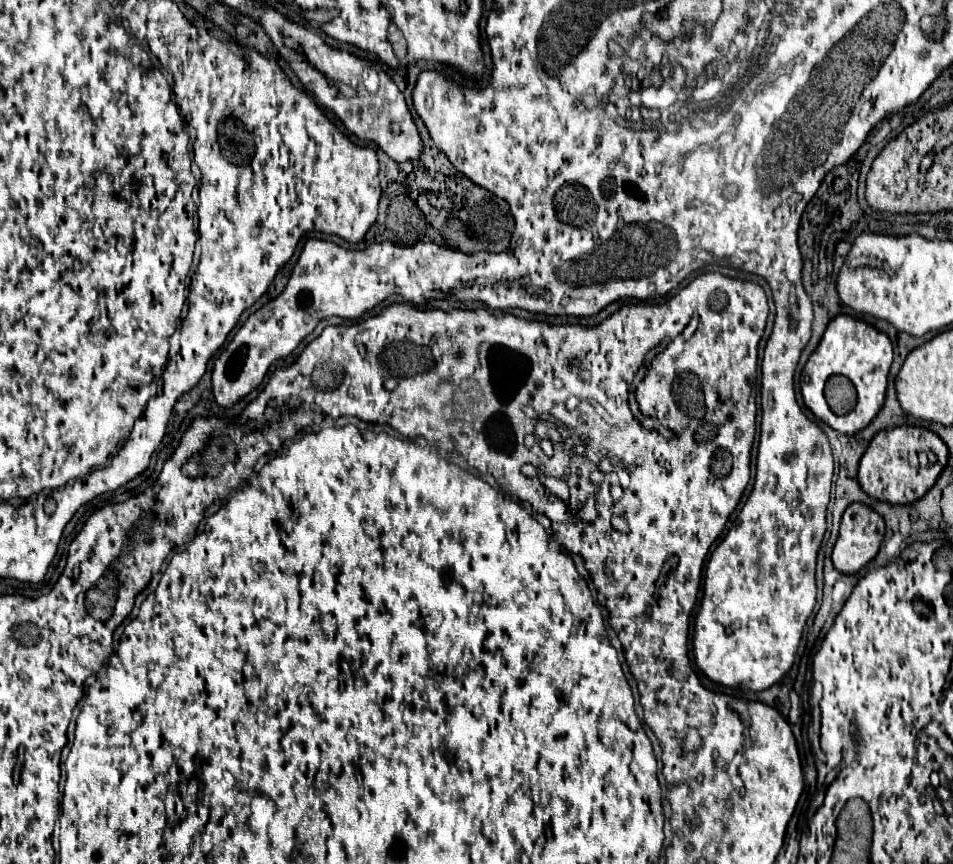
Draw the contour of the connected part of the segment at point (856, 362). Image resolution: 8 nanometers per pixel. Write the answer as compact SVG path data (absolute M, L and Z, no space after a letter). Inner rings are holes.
M840 314L840 316L830 320L818 348L814 350L814 354L806 362L804 370L808 372L810 382L808 382L808 386L802 388L804 404L812 410L812 414L816 418L826 422L836 432L842 432L846 436L856 434L870 424L870 420L876 416L876 412L880 410L880 406L884 402L890 364L892 364L892 342L890 342L890 338L884 332L876 330L874 326L870 326L862 320ZM834 374L850 376L856 384L858 402L856 402L854 410L848 412L846 416L836 416L824 400L824 382L828 376L834 376Z

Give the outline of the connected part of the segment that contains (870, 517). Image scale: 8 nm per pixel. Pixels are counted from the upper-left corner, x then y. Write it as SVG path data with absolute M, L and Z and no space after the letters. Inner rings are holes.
M850 504L850 508L846 508L846 512L842 516L840 534L838 534L834 552L832 552L834 568L842 574L858 574L876 556L882 538L884 538L882 516L864 504Z

